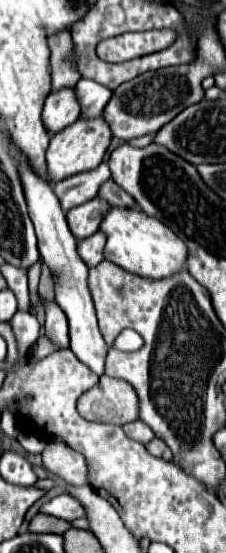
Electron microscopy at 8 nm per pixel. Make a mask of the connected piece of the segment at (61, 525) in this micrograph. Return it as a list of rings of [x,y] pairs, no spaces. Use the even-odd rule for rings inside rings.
[[[38,513],[32,523],[30,523],[30,531],[32,533],[58,533],[64,535],[72,525],[68,521],[62,521],[58,517],[50,517],[44,513]]]

